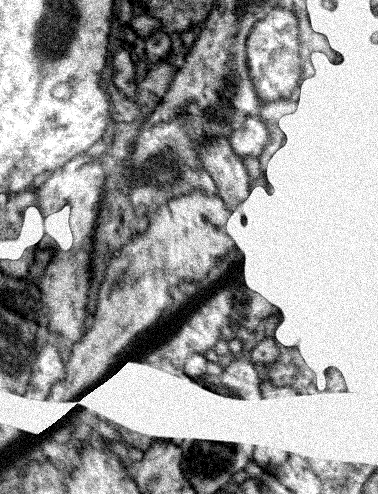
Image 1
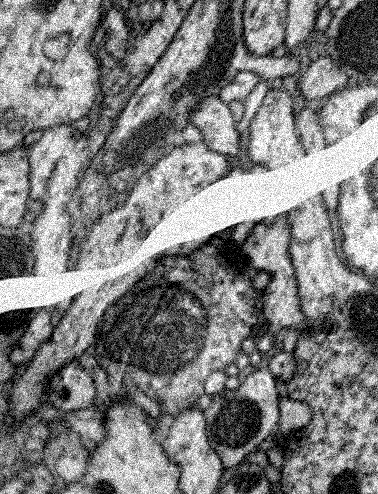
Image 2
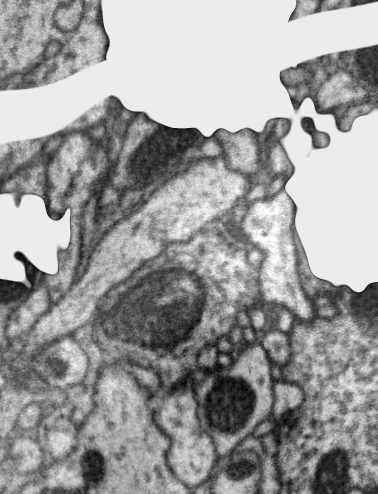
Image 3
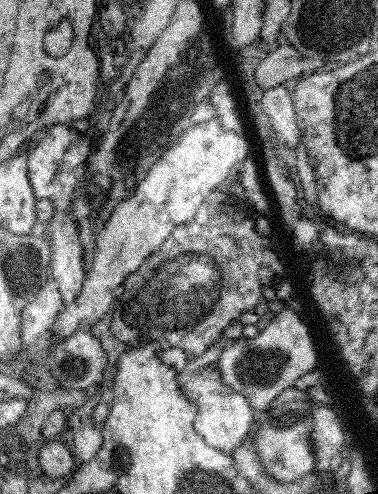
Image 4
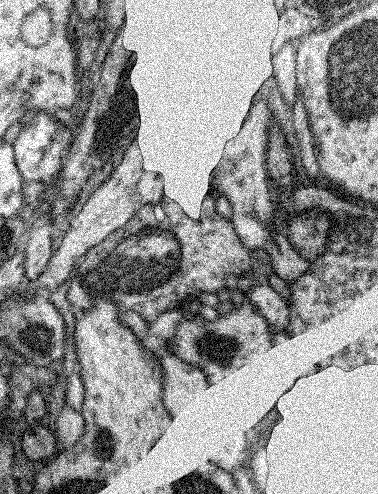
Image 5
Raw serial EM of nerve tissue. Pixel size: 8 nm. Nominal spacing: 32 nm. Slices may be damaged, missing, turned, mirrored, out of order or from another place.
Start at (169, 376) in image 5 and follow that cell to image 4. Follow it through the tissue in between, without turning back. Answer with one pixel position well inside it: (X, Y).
(225, 419)

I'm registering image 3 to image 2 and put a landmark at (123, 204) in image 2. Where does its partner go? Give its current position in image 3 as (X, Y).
(137, 211)

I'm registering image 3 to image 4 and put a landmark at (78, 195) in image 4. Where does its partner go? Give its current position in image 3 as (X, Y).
(87, 210)

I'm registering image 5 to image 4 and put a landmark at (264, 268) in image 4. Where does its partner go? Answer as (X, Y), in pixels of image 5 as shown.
(226, 249)

